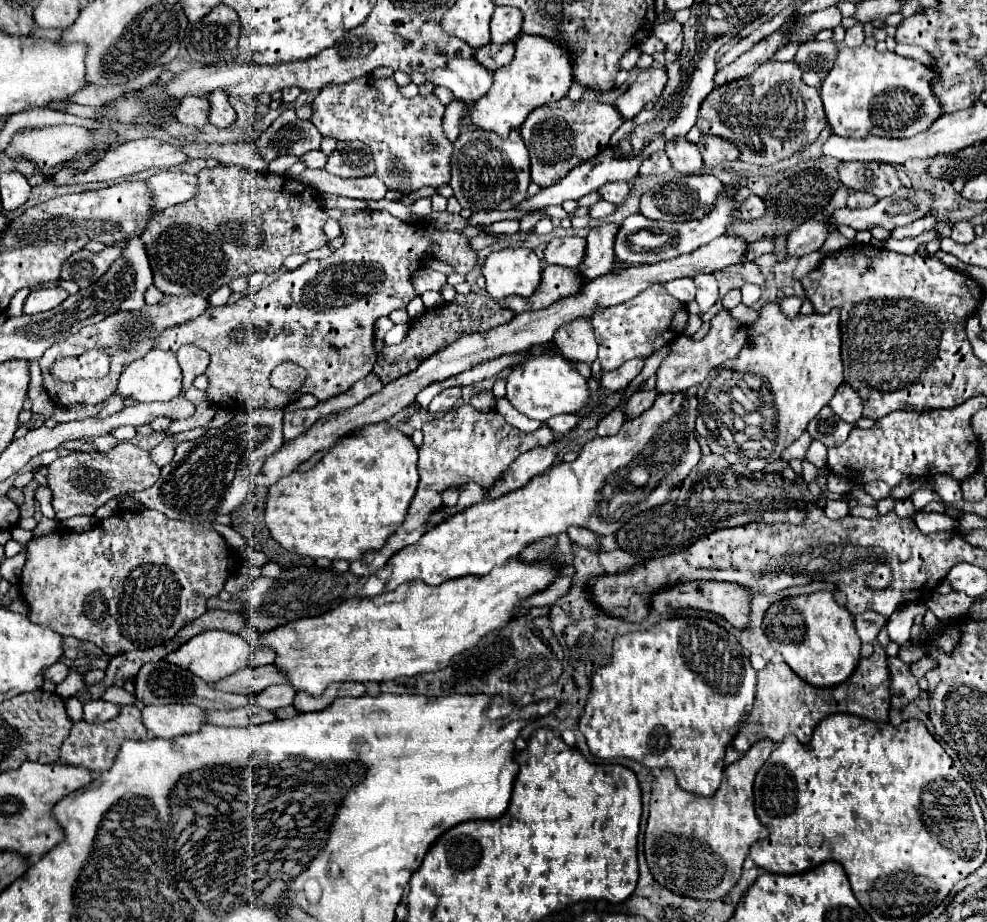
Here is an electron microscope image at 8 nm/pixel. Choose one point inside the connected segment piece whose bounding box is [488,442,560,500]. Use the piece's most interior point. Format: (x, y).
(534, 462)

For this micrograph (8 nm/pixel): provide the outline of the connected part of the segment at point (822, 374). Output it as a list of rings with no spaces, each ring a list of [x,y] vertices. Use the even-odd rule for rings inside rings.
[[[766,302],[752,322],[752,338],[748,338],[744,350],[740,350],[736,358],[728,360],[728,368],[764,378],[774,396],[774,434],[736,442],[728,428],[718,428],[718,410],[712,402],[700,404],[696,432],[708,442],[714,454],[722,454],[732,464],[740,462],[754,472],[762,470],[768,462],[780,458],[782,450],[806,430],[808,422],[832,400],[832,394],[844,382],[840,342],[840,310],[830,310],[828,314],[814,312],[810,316],[796,314],[794,318],[788,318],[778,302]],[[760,314],[766,314],[764,324]]]

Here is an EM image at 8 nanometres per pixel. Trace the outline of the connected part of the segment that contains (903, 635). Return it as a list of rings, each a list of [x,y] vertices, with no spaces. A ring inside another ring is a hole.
[[[910,602],[910,604],[900,606],[888,618],[888,624],[886,624],[886,630],[888,630],[890,640],[899,646],[906,644],[910,640],[912,618],[916,618],[916,614],[924,616],[926,610],[928,610],[928,606],[924,602]]]

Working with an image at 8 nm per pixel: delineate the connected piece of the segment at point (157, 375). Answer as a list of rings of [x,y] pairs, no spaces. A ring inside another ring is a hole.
[[[150,350],[120,374],[116,390],[138,402],[168,402],[182,394],[182,370],[174,354]]]

